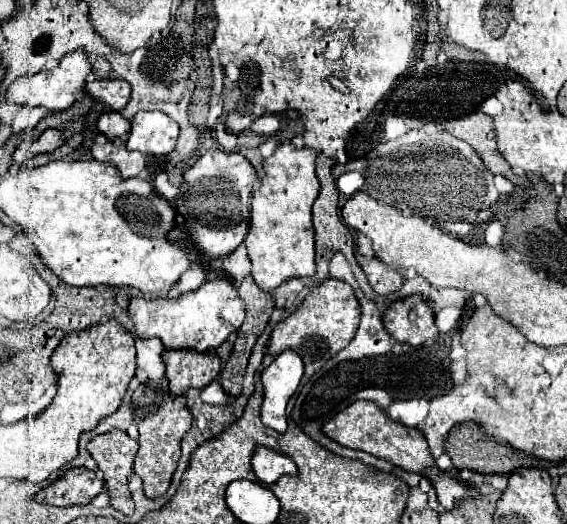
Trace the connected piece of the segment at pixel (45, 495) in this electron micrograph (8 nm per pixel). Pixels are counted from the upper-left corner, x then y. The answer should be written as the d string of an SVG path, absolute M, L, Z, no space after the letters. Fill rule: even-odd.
M70 468L66 474L34 494L34 500L52 506L88 504L104 490L104 480L86 468Z

